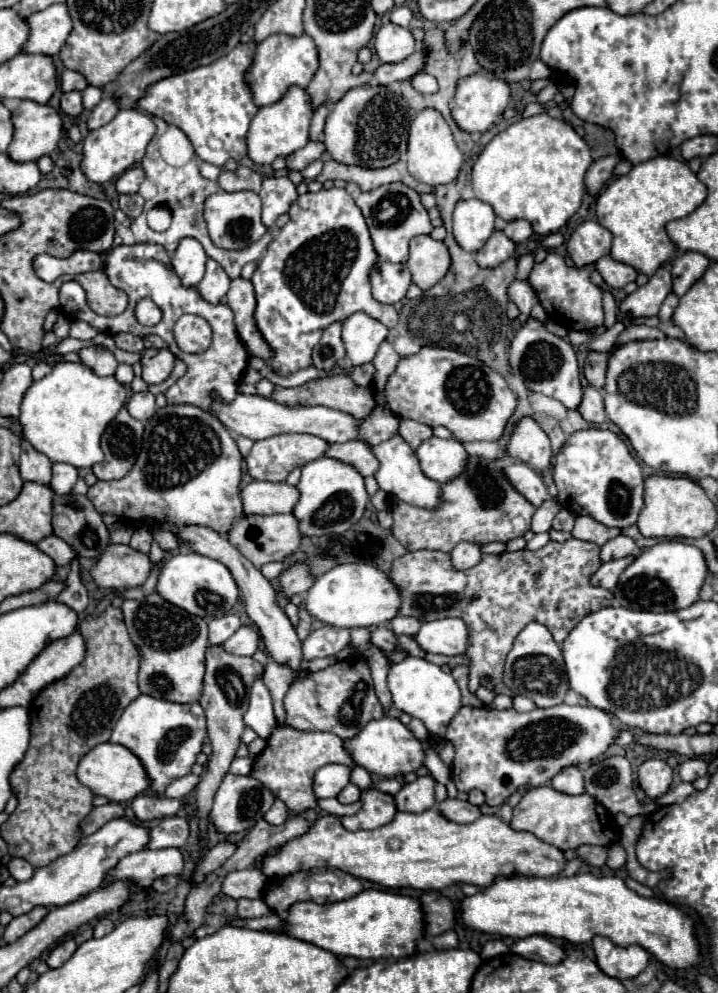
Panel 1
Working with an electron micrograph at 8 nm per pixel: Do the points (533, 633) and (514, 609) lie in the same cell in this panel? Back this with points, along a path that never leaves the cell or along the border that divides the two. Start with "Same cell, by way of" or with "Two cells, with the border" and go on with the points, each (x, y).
Two cells, with the border (501, 681), (508, 652), (512, 649), (516, 636), (530, 622), (538, 621), (546, 626), (552, 633), (554, 640), (561, 645)

